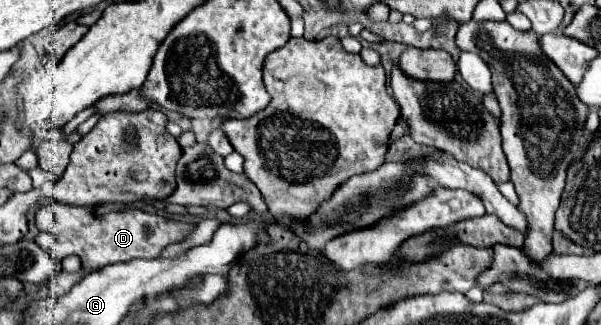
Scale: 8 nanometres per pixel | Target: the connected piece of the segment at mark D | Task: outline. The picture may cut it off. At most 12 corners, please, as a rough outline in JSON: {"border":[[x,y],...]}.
{"border":[[51,201],[37,227],[89,269],[155,259],[193,229],[141,209],[99,219]]}

